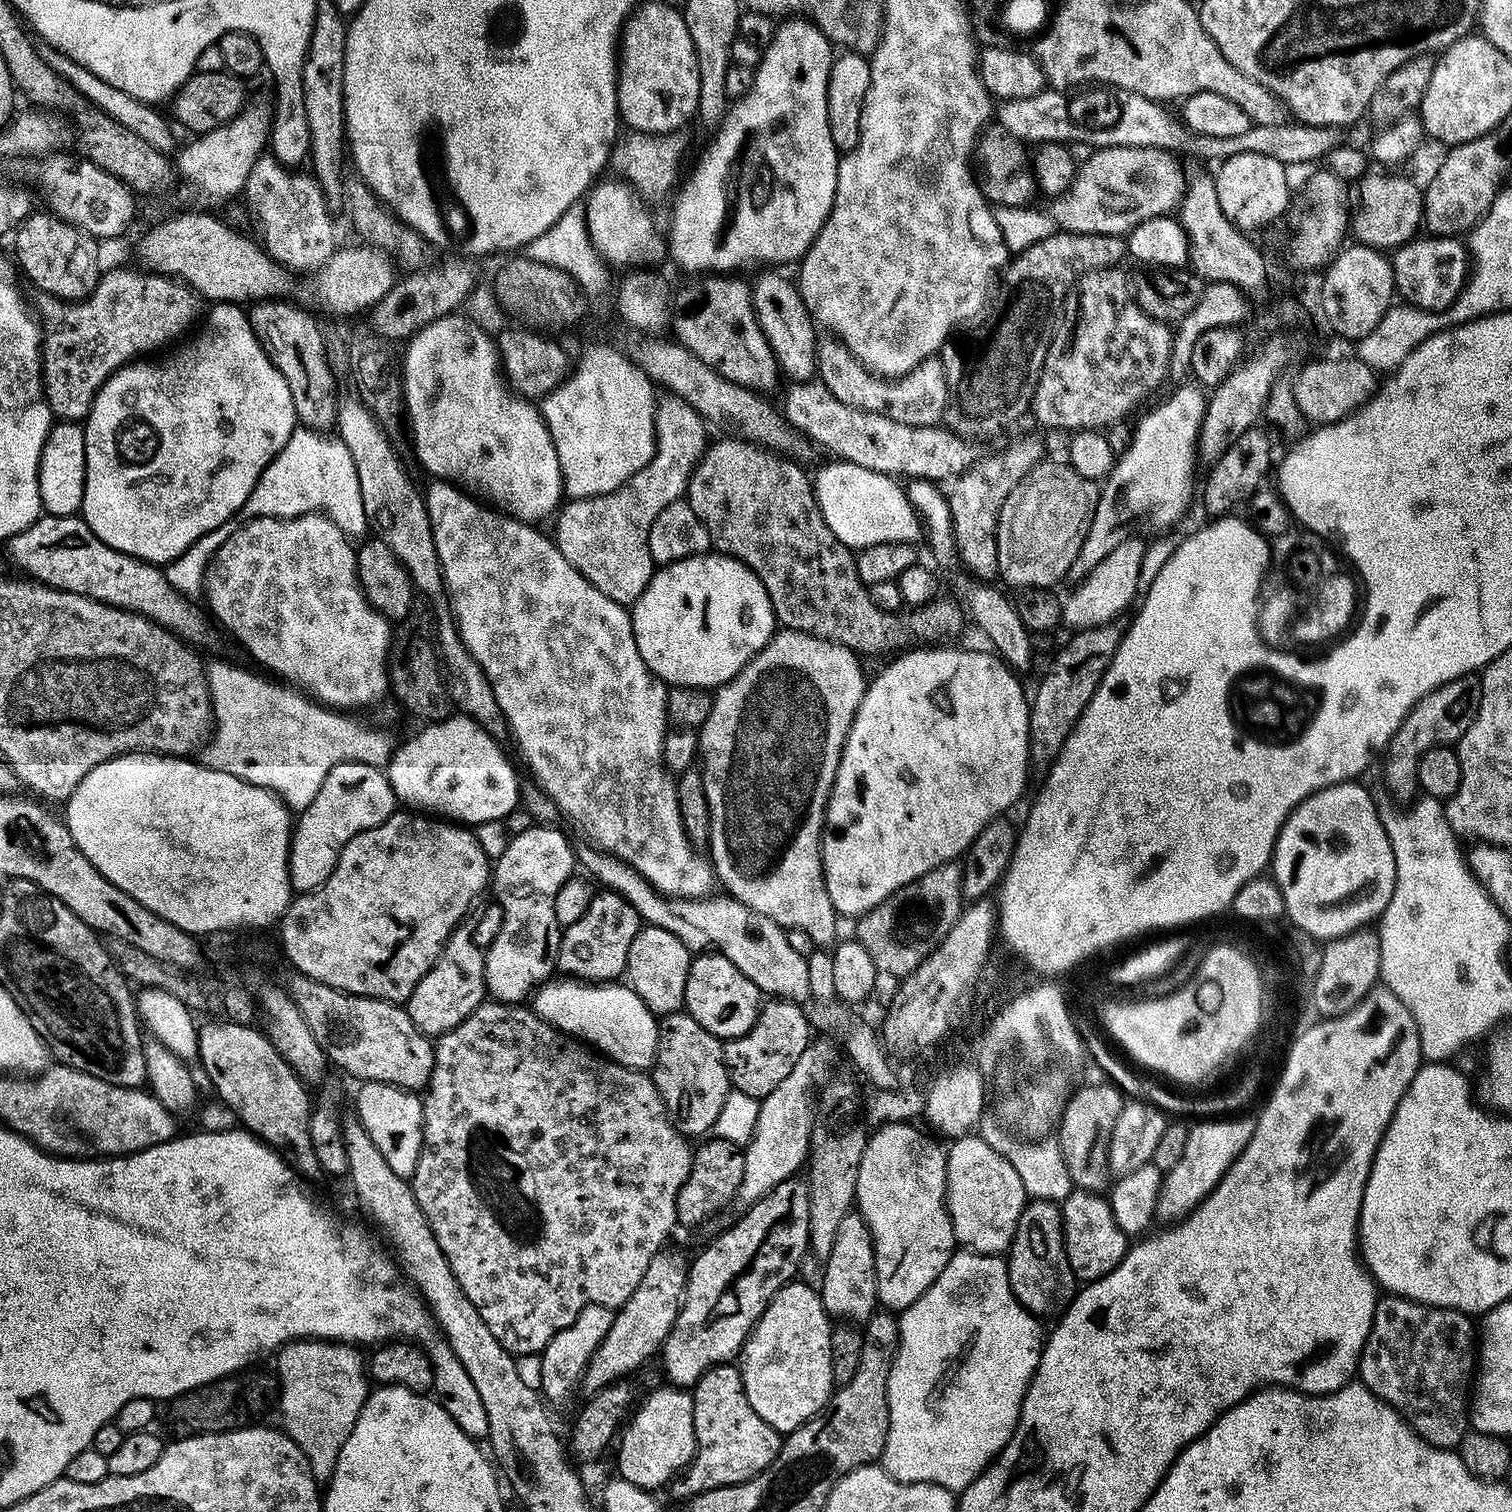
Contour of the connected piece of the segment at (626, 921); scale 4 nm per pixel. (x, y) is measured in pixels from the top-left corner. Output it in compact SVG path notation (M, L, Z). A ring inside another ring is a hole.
M609 890L597 891L586 914L561 931L560 949L556 955L559 971L565 977L593 984L619 981L628 970L630 942L634 942L641 927L638 911L626 898Z

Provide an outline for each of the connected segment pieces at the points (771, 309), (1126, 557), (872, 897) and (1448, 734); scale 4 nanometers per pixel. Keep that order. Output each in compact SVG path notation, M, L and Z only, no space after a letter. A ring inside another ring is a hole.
M767 271L752 284L752 305L755 308L755 316L758 318L759 328L766 334L770 342L772 353L775 354L776 363L781 373L795 383L804 383L815 377L816 350L818 347L818 335L816 336L816 324L800 296L797 285L784 277L774 274L775 271Z
M1137 538L1124 540L1094 570L1090 570L1088 575L1079 581L1080 584L1063 601L1063 623L1069 624L1069 629L1079 630L1082 628L1093 628L1103 624L1113 623L1117 619L1119 612L1124 612L1128 608L1128 603L1132 599L1135 601L1136 587L1140 584L1140 571L1145 571L1144 554L1146 544Z
M918 646L914 652L905 651L905 656L897 655L876 677L867 681L864 697L854 714L854 720L848 731L848 737L842 750L842 758L838 762L838 770L834 778L832 793L828 799L828 808L824 811L824 834L820 837L822 850L822 866L826 894L830 894L830 902L834 902L837 913L841 917L859 918L878 906L900 888L910 882L922 878L930 870L943 864L953 863L963 857L968 848L975 842L976 835L991 820L1003 816L1008 807L1019 798L1028 784L1028 768L1030 769L1030 707L1029 697L1024 697L1024 688L1015 671L1009 668L999 656L988 652L971 652L968 648L944 648L948 646Z
M1469 674L1459 676L1426 694L1412 707L1410 714L1398 726L1398 730L1392 736L1386 751L1384 760L1384 784L1397 796L1400 802L1408 802L1417 795L1418 762L1422 754L1431 748L1443 748L1459 744L1462 734L1470 730L1470 722L1474 722L1474 714L1478 714L1478 706L1482 706L1482 686L1480 676Z

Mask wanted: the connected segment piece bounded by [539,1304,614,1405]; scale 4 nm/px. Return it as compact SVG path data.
M601 1304L586 1305L578 1314L578 1318L574 1318L570 1326L558 1330L558 1334L554 1334L554 1338L550 1338L543 1352L539 1353L542 1362L542 1382L539 1391L549 1405L560 1404L563 1400L571 1398L572 1391L581 1383L588 1359L594 1354L594 1350L598 1350L608 1327L612 1325L613 1315L613 1309Z

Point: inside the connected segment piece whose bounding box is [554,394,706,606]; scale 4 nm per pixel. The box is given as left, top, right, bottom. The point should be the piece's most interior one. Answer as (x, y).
(605, 538)

